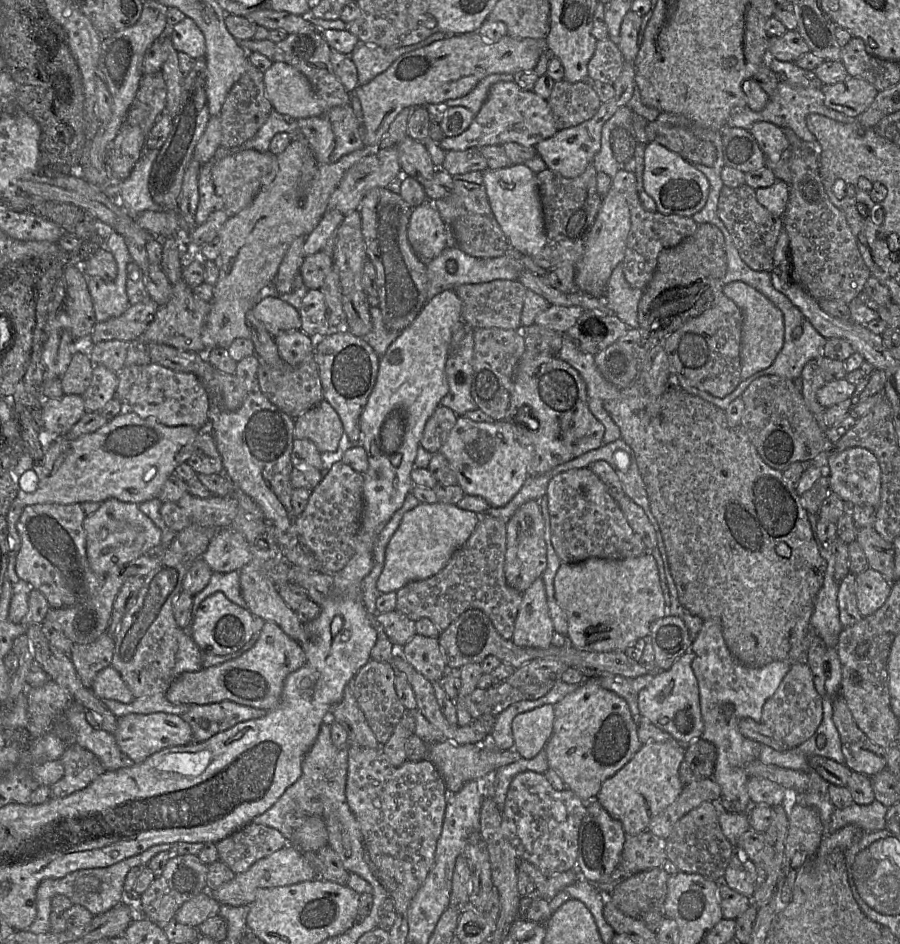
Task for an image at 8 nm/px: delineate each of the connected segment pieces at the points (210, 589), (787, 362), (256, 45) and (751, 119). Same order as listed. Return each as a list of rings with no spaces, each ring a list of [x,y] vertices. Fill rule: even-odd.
[[[233,571],[229,573],[212,572],[206,587],[193,595],[194,610],[202,600],[216,592],[223,593],[234,604],[247,608],[240,592],[240,574],[237,571]]]
[[[800,322],[792,331],[791,339],[784,344],[773,364],[755,374],[778,375],[790,380],[800,379],[805,365],[823,356],[827,338],[821,335],[810,322]]]
[[[315,29],[291,33],[279,42],[273,42],[269,39],[256,40],[253,38],[249,40],[240,40],[239,44],[247,52],[259,52],[269,58],[272,62],[285,62],[299,70],[310,82],[323,107],[323,115],[325,115],[331,108],[342,105],[351,105],[352,94],[339,81],[333,71],[330,62],[332,48],[323,37],[321,30],[322,29]]]
[[[779,82],[777,88],[773,92],[773,95],[763,109],[759,111],[753,111],[749,108],[739,110],[729,119],[727,127],[742,128],[749,131],[752,125],[756,122],[770,122],[782,129],[792,130],[807,144],[816,145],[815,137],[806,125],[806,117],[809,114],[822,115],[842,123],[857,121],[857,117],[849,117],[841,112],[828,108],[824,103],[824,95],[821,89],[792,86],[787,83]]]

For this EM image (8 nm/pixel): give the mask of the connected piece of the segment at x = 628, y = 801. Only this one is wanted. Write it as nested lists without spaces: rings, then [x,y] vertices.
[[[651,742],[641,746],[634,757],[616,774],[603,782],[596,801],[619,820],[627,836],[646,831],[650,821],[672,804],[681,794],[684,784],[679,775],[686,745]]]

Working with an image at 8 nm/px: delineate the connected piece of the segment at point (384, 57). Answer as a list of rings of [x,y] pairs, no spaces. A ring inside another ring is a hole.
[[[436,28],[432,35],[426,39],[407,46],[383,49],[379,46],[370,46],[362,42],[349,55],[356,65],[359,84],[363,85],[371,81],[377,75],[386,71],[400,56],[418,48],[427,46],[446,36]]]

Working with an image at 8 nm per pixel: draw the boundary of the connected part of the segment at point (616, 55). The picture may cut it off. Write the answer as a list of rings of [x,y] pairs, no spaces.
[[[597,41],[595,53],[588,63],[588,81],[613,84],[622,72],[625,60],[614,41]]]

